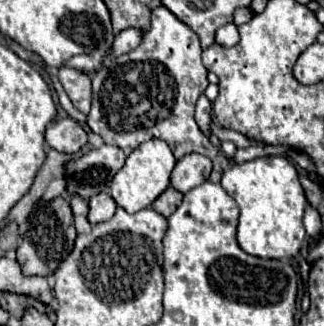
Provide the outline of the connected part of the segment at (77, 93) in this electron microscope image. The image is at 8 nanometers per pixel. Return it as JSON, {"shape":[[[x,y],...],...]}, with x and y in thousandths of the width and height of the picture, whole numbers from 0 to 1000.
{"shape":[[[182,209],[182,252],[201,276],[201,288],[213,294],[213,307],[225,313],[225,325],[256,344],[275,350],[281,331],[281,239],[244,215],[225,209]]]}

